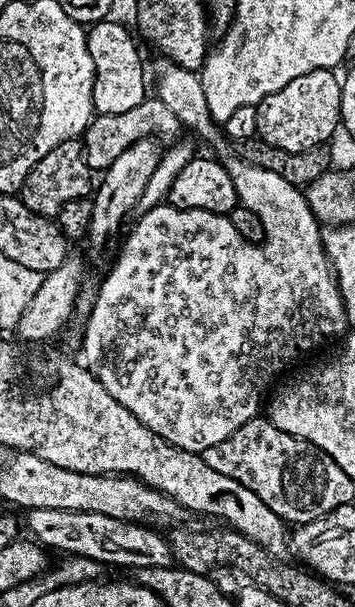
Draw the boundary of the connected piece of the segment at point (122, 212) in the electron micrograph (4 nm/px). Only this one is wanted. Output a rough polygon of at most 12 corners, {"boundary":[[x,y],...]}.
{"boundary":[[138,140],[103,171],[84,237],[100,253],[117,234],[160,160]]}

